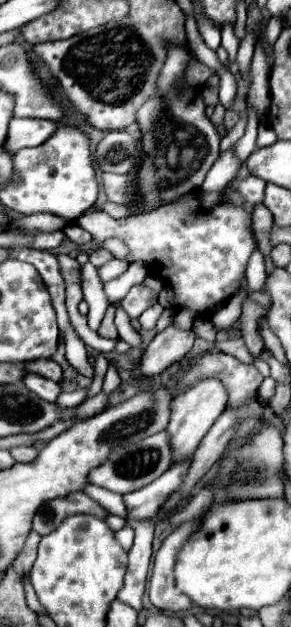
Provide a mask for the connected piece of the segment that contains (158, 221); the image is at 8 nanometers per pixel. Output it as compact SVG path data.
M258 177L238 181L236 189L246 199L244 207L234 207L224 191L190 193L176 203L124 219L112 219L104 211L82 215L78 225L90 231L98 241L106 241L108 237L124 239L130 247L130 261L144 261L150 273L160 275L176 291L180 307L186 307L186 303L200 303L200 313L212 313L224 307L240 287L240 279L254 251L254 239L250 235L252 207L262 203L264 187L266 181Z

